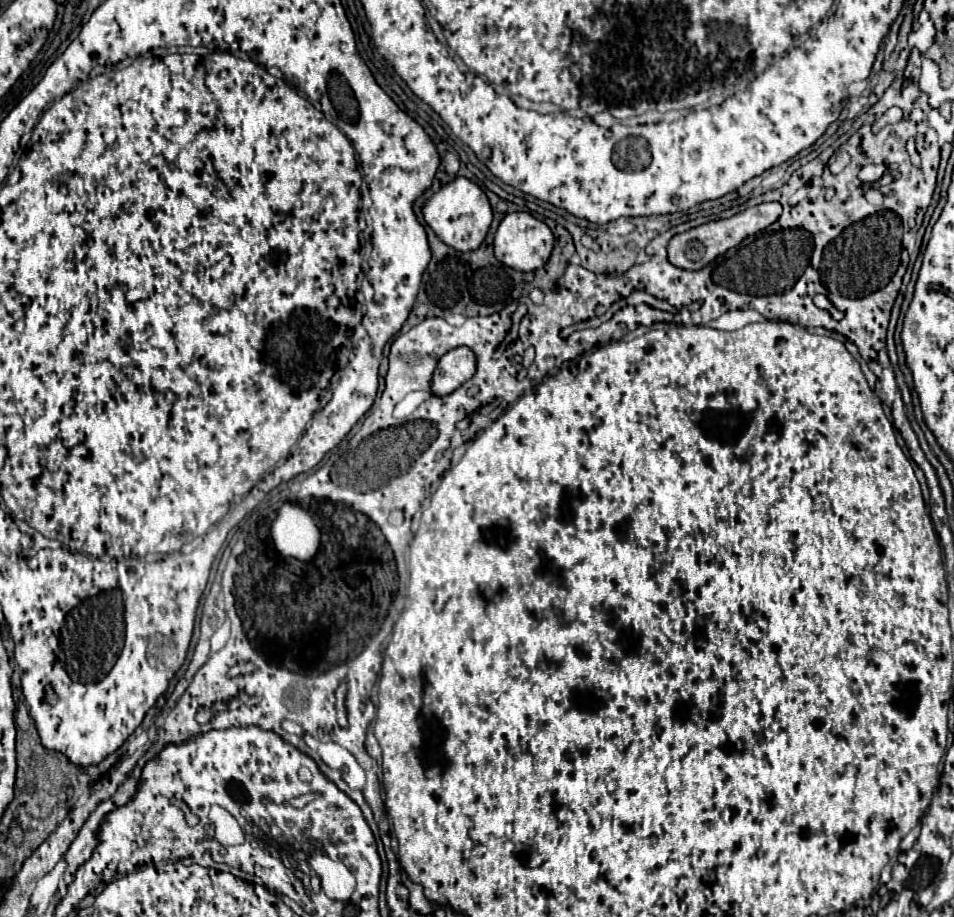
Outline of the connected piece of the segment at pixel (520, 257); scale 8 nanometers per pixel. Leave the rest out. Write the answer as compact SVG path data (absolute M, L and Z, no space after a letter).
M508 213L498 225L498 231L494 237L494 255L504 265L516 271L528 273L544 267L544 263L550 257L552 245L554 245L554 235L546 223L534 219L530 213Z

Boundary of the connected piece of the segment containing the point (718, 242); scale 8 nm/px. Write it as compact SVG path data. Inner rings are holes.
M760 203L756 207L750 207L730 219L720 219L720 221L710 221L704 223L700 227L694 227L686 233L674 235L670 245L668 245L668 259L672 265L680 267L680 269L702 269L706 267L710 261L714 261L718 255L722 255L726 249L738 245L742 239L746 239L748 235L754 235L762 229L766 229L768 225L772 225L782 213L782 205L780 203Z

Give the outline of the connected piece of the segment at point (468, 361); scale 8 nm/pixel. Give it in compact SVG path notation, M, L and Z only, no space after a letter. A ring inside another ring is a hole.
M468 347L450 349L438 363L432 377L432 391L448 395L476 373L476 355Z

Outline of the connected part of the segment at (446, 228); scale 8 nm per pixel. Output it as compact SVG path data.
M458 177L452 183L444 185L438 193L432 195L432 199L426 201L422 211L424 211L426 223L436 231L436 235L446 245L458 251L478 249L492 223L492 209L490 209L486 193L478 185L468 181L466 177Z

